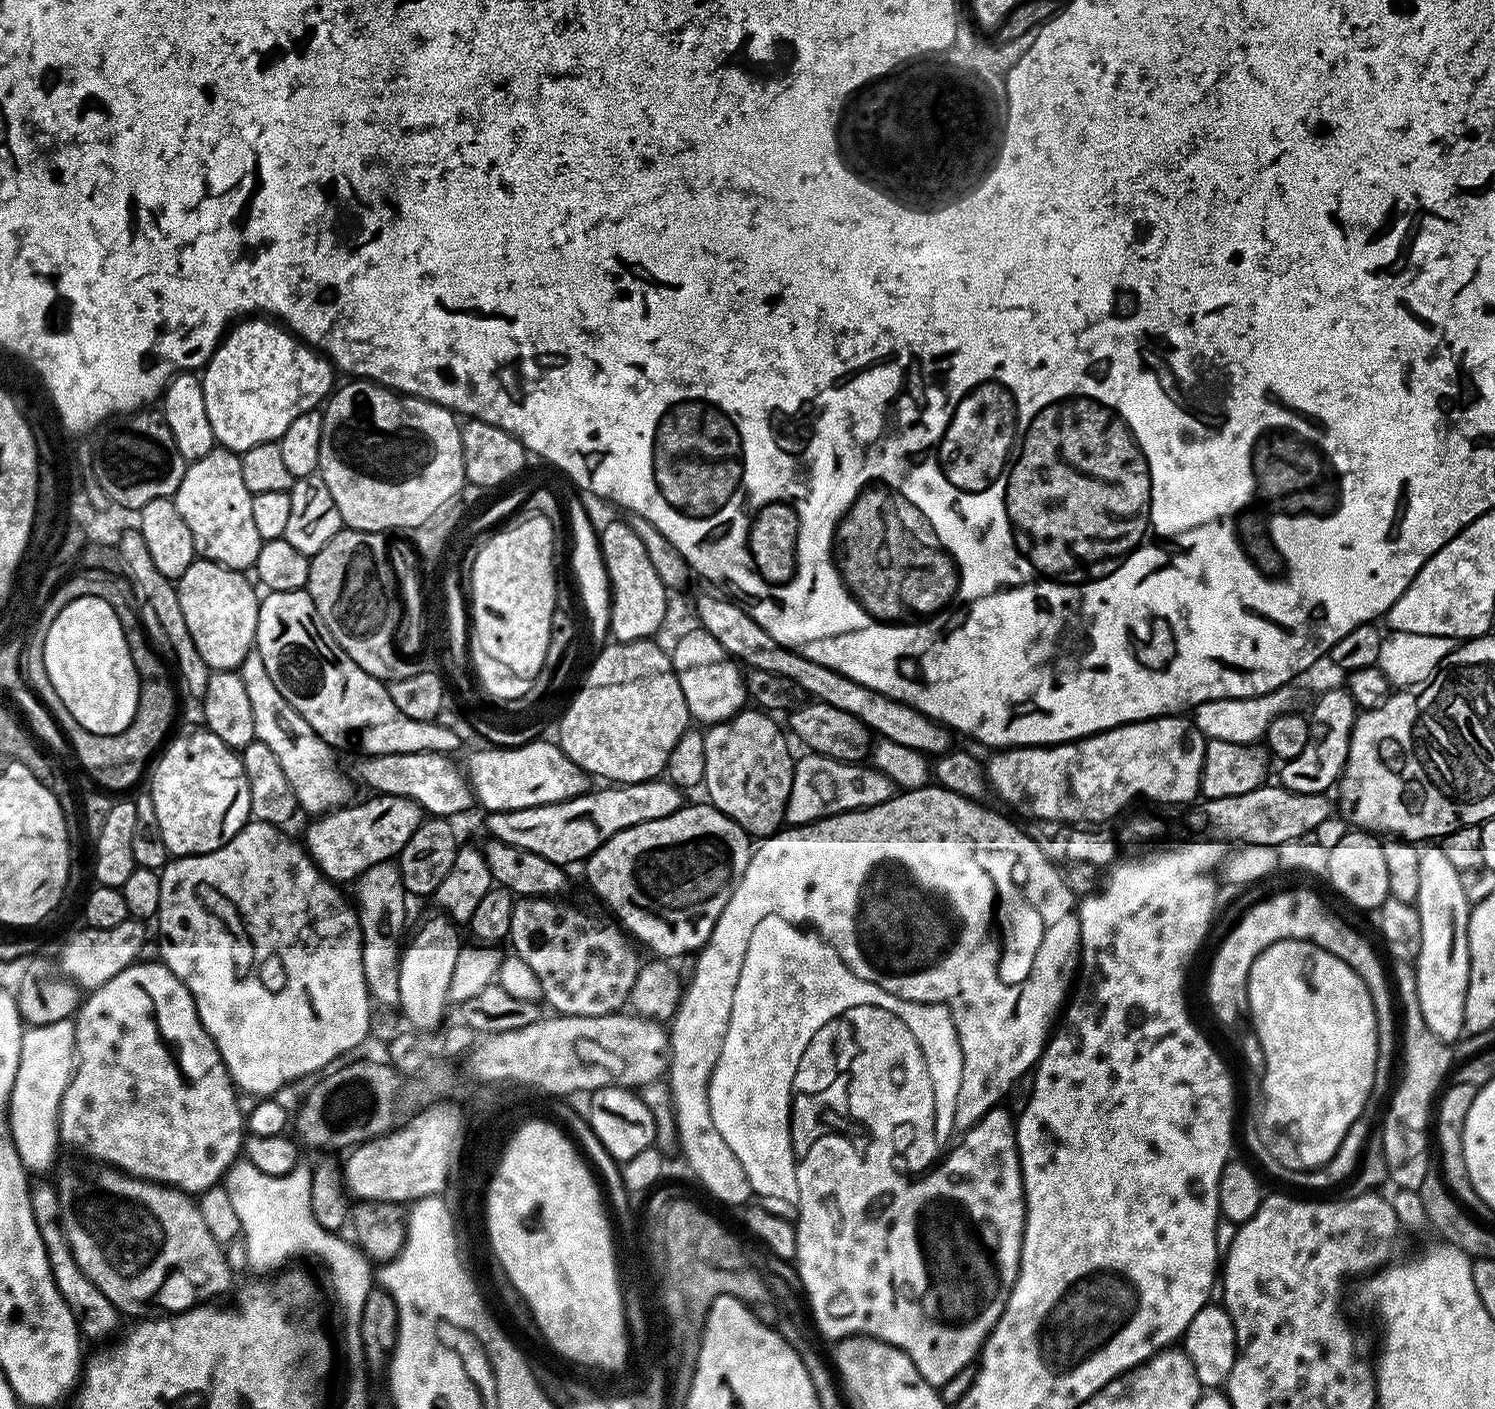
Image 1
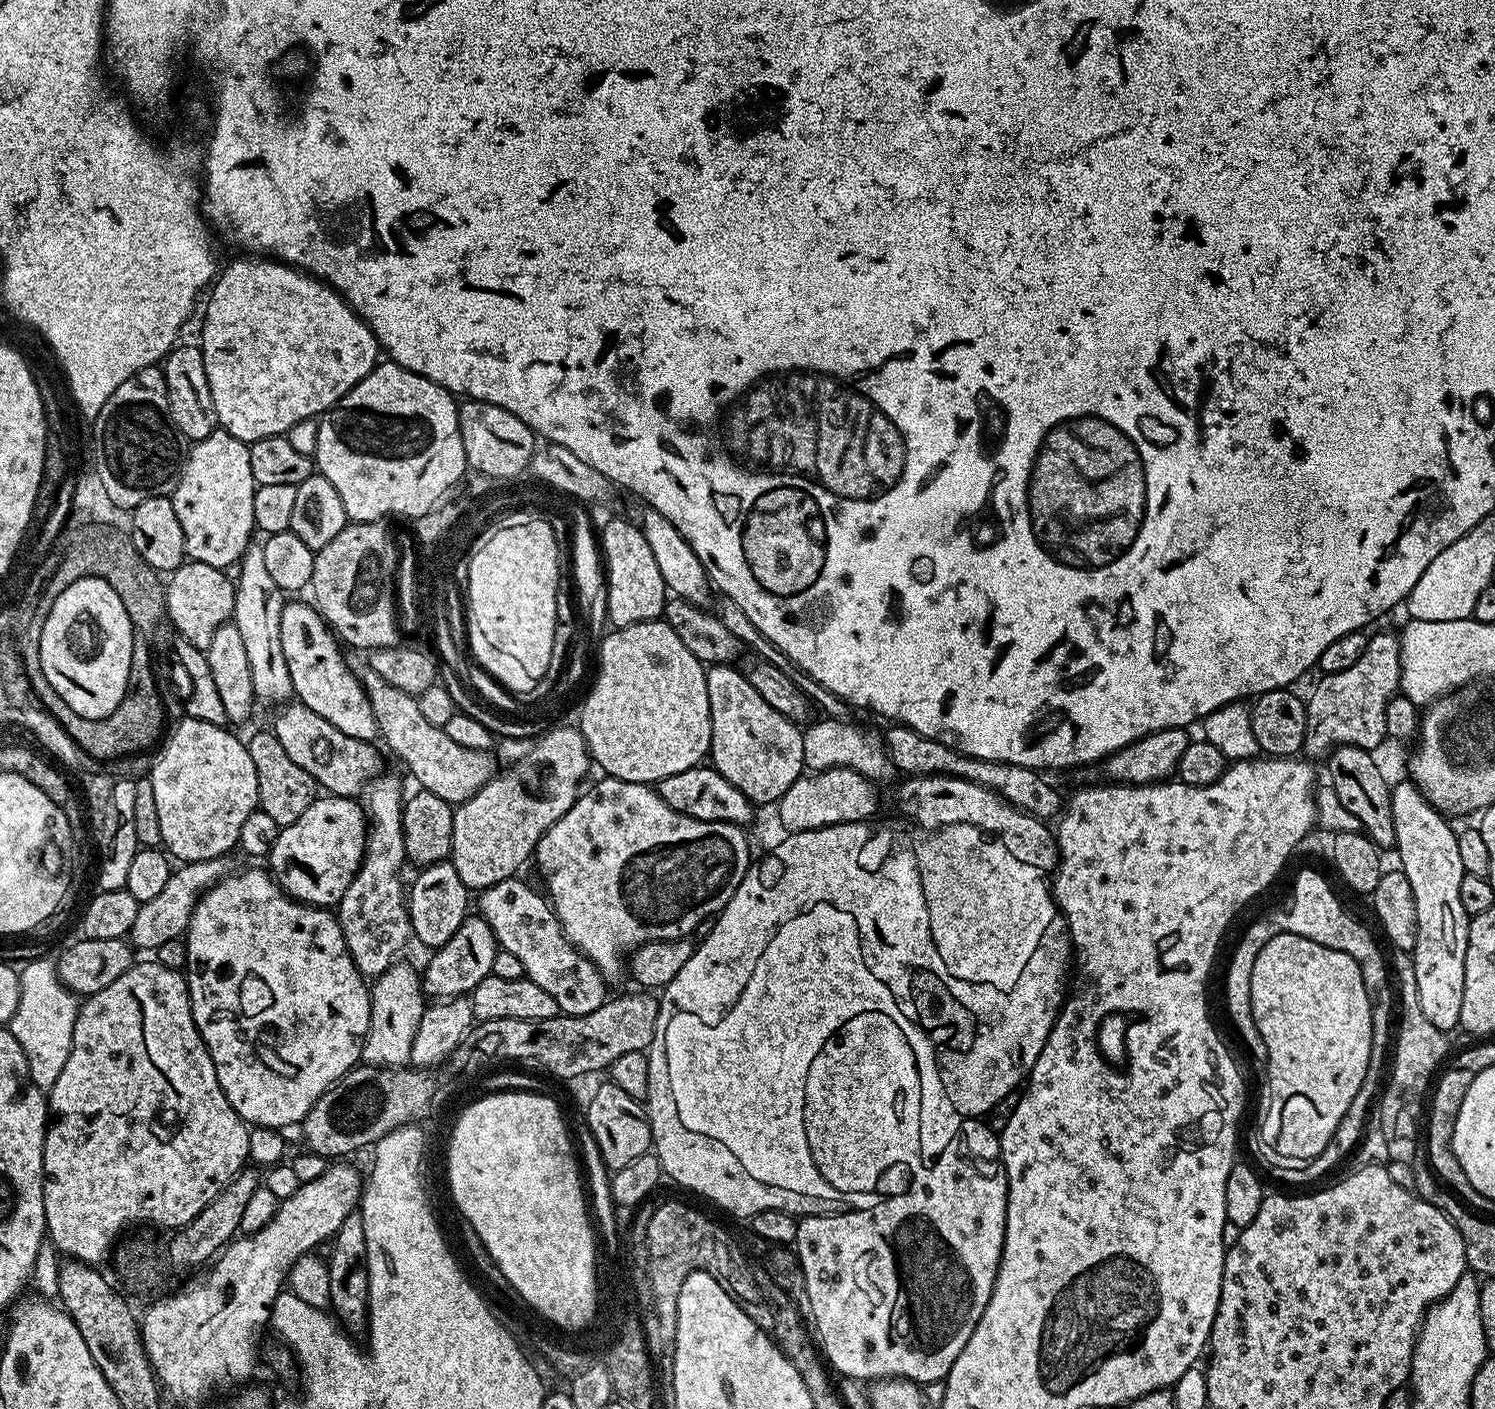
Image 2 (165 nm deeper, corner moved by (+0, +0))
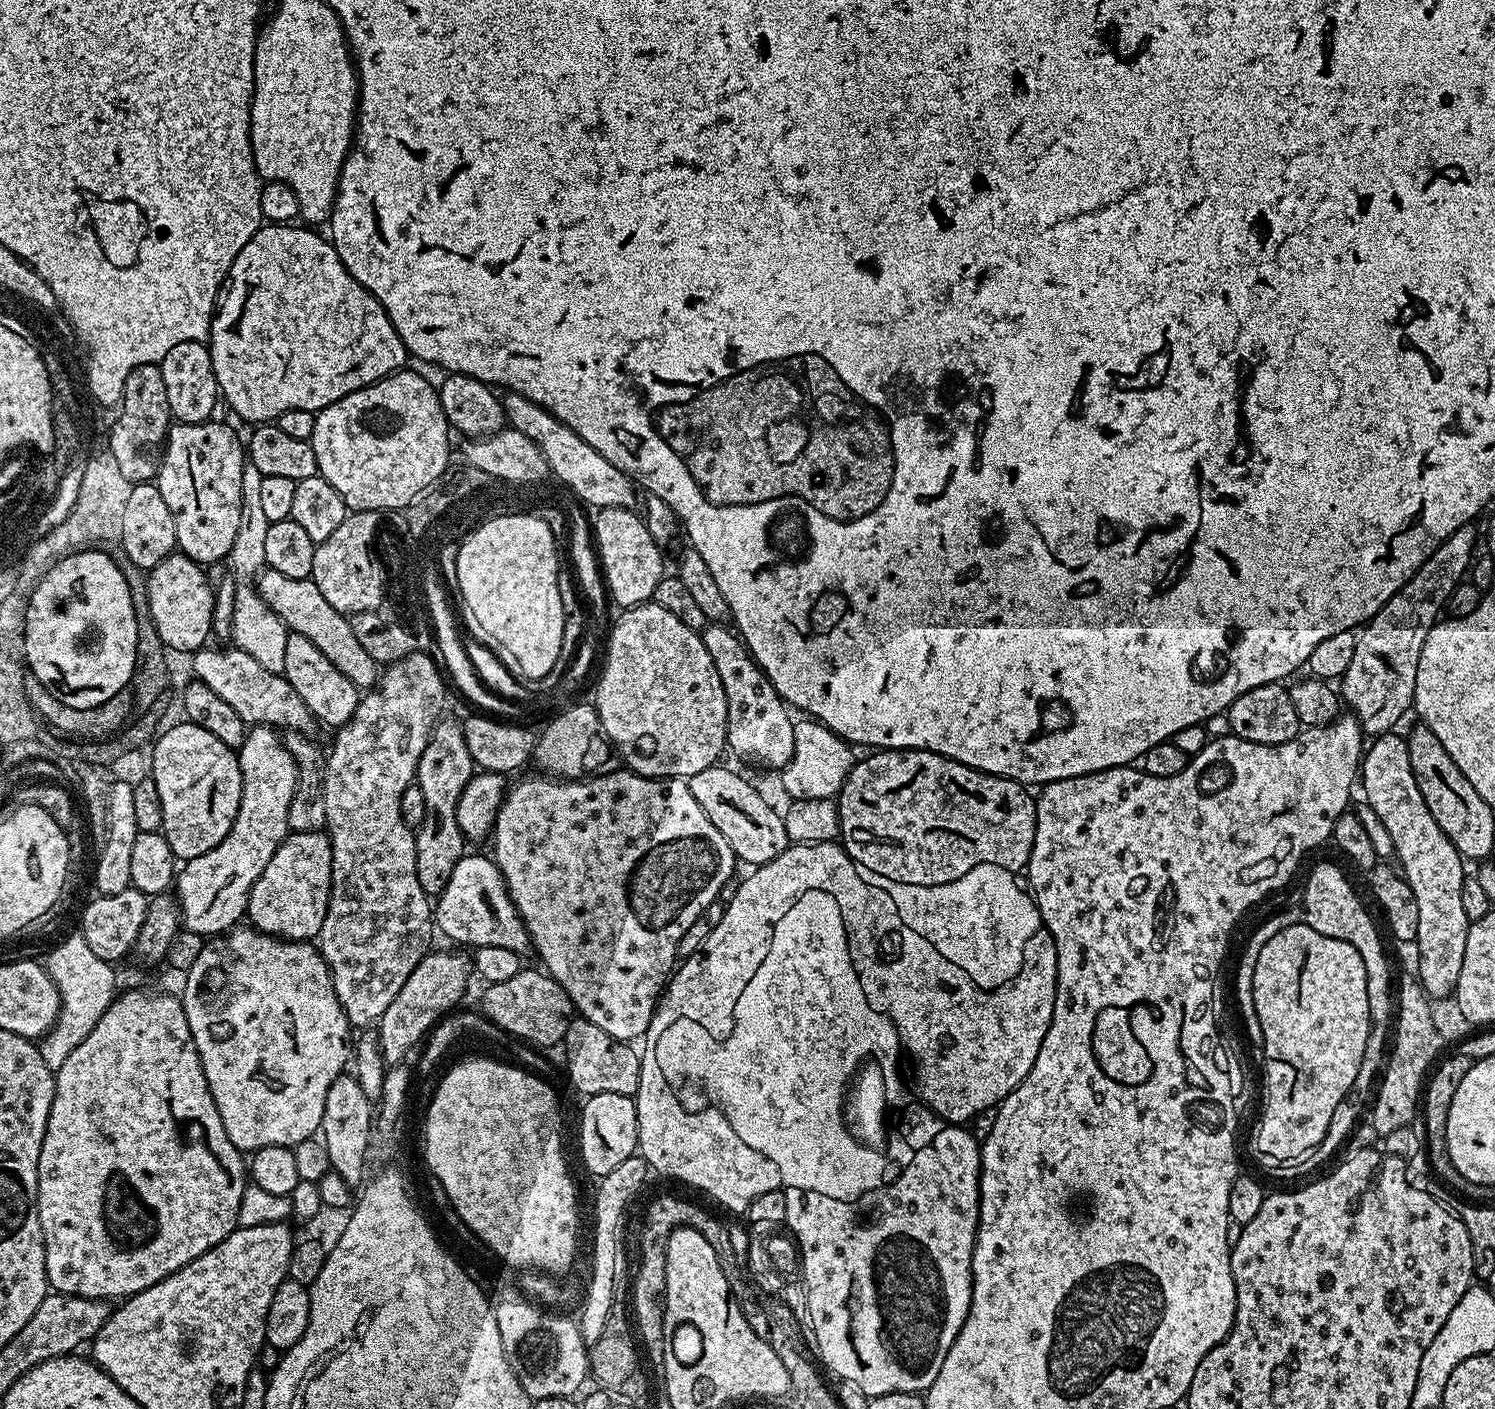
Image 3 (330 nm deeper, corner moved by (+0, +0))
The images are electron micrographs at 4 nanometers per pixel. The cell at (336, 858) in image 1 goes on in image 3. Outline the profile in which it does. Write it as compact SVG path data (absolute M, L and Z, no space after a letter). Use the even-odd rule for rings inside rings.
M323 831L294 832L274 850L274 858L266 862L266 870L254 882L248 899L246 920L258 932L267 936L278 936L281 940L302 940L312 942L322 930L322 922L326 922L326 906L330 902L330 886L332 885L332 843Z

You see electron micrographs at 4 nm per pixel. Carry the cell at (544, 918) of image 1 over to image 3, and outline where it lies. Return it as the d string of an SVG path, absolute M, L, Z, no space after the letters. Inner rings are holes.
M468 852L455 864L446 889L436 898L433 921L437 931L458 943L455 944L458 946L499 946L521 954L527 953L526 950L530 948L524 919L509 898L508 887L505 886L495 859L486 854Z

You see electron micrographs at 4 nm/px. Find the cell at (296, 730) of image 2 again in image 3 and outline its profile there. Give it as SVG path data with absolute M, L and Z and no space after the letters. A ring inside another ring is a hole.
M205 646L195 653L193 677L206 686L210 686L210 690L214 690L214 694L218 694L218 698L222 698L222 702L228 703L234 710L234 714L238 714L238 718L242 718L244 724L271 726L277 730L291 730L305 734L312 734L312 731L318 728L316 717L308 709L306 702L302 702L298 690L294 690L294 686L290 686L290 682L283 674L264 669L241 648L235 646L212 647Z

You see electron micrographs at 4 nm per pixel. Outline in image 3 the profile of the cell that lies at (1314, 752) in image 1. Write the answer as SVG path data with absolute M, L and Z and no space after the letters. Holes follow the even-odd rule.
M1470 523L1454 530L1454 534L1450 534L1450 538L1442 541L1438 550L1434 550L1434 554L1430 554L1430 558L1422 562L1410 582L1406 582L1406 586L1402 586L1402 590L1396 592L1394 598L1390 598L1390 602L1386 602L1382 610L1378 610L1378 614L1374 614L1359 629L1354 646L1354 659L1350 662L1350 670L1346 670L1346 674L1338 681L1338 695L1347 711L1360 723L1365 737L1375 738L1393 731L1397 727L1395 724L1413 707L1418 658L1422 658L1422 642L1426 642L1426 634L1430 634L1430 630L1441 619L1444 603L1450 598L1452 591L1465 579L1464 571L1467 570L1468 563L1472 560L1472 551L1476 548L1476 527L1475 523Z

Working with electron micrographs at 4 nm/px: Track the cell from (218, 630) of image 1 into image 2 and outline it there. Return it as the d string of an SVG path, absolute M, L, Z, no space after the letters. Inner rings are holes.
M193 560L185 562L166 580L166 611L172 619L175 635L190 642L195 648L207 650L214 642L218 626L232 620L236 601L236 586L233 577L225 569L206 566Z

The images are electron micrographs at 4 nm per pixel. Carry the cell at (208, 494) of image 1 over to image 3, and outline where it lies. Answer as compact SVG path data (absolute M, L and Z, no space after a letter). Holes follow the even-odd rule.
M173 423L164 445L164 460L154 481L166 506L170 506L170 514L174 514L177 549L201 566L227 558L242 518L246 448L230 425L216 423Z

